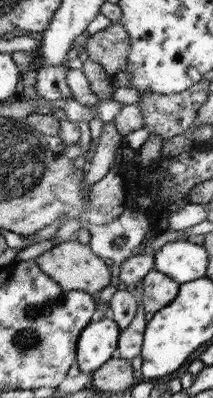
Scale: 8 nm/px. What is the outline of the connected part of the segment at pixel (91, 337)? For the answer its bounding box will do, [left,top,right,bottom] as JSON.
[77,316,121,373]

